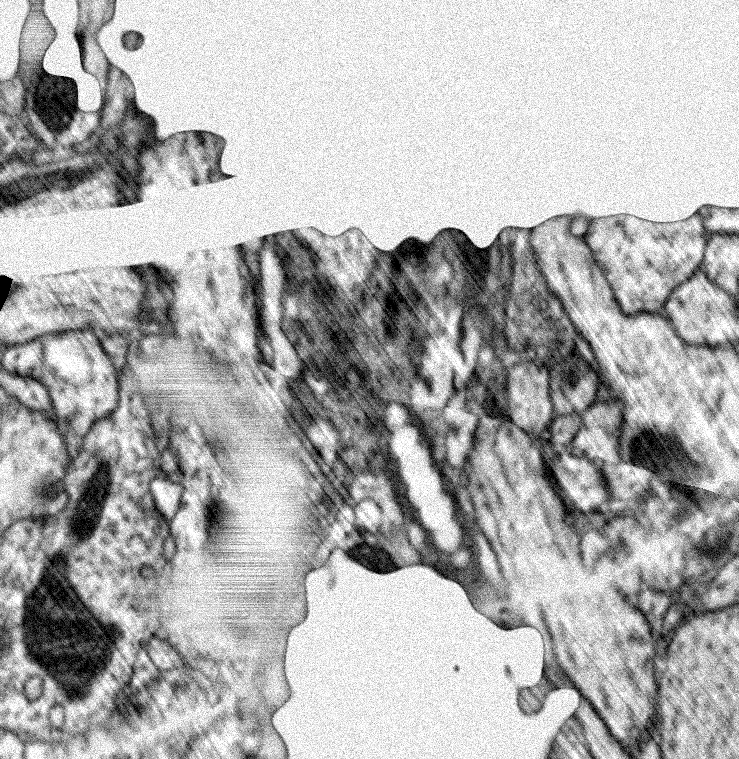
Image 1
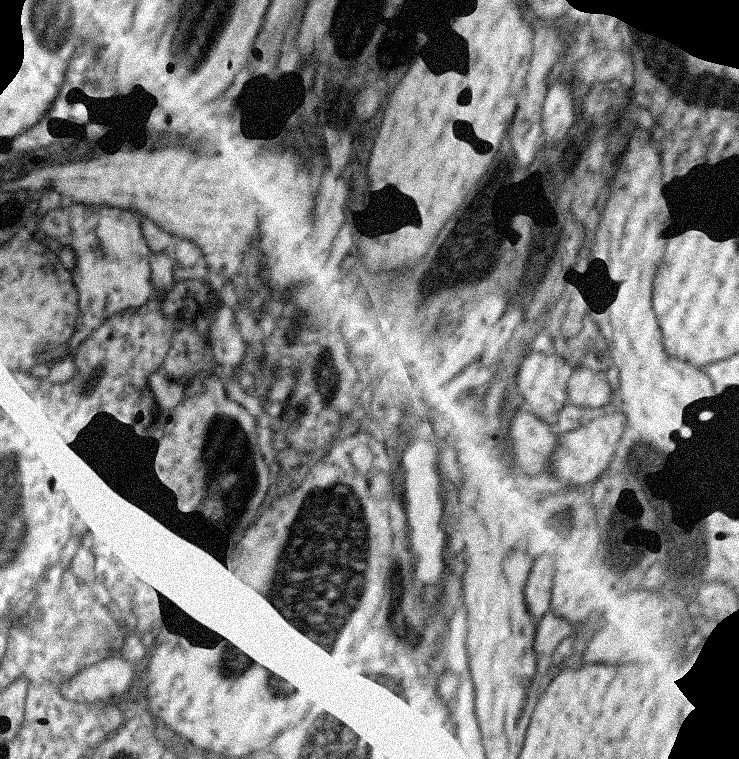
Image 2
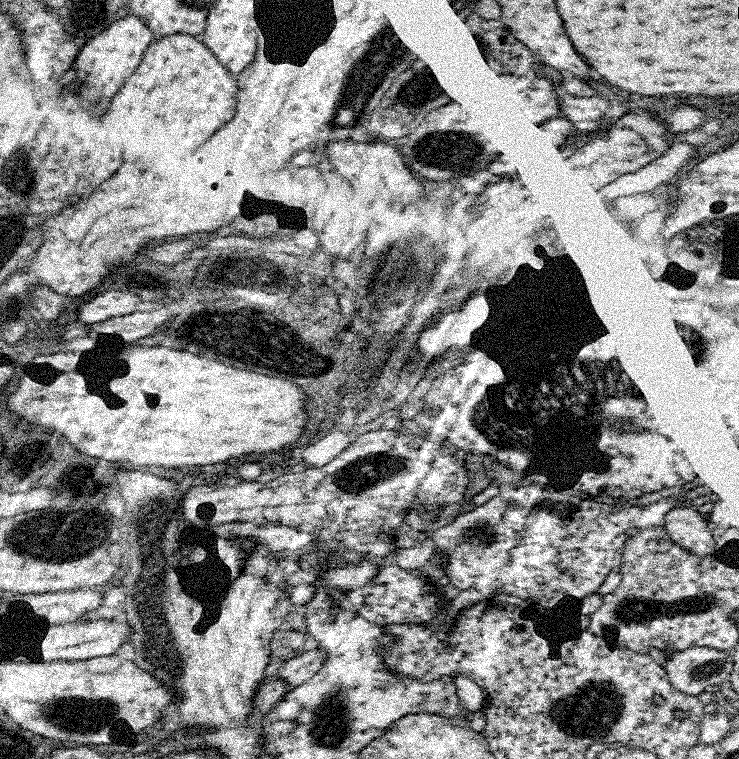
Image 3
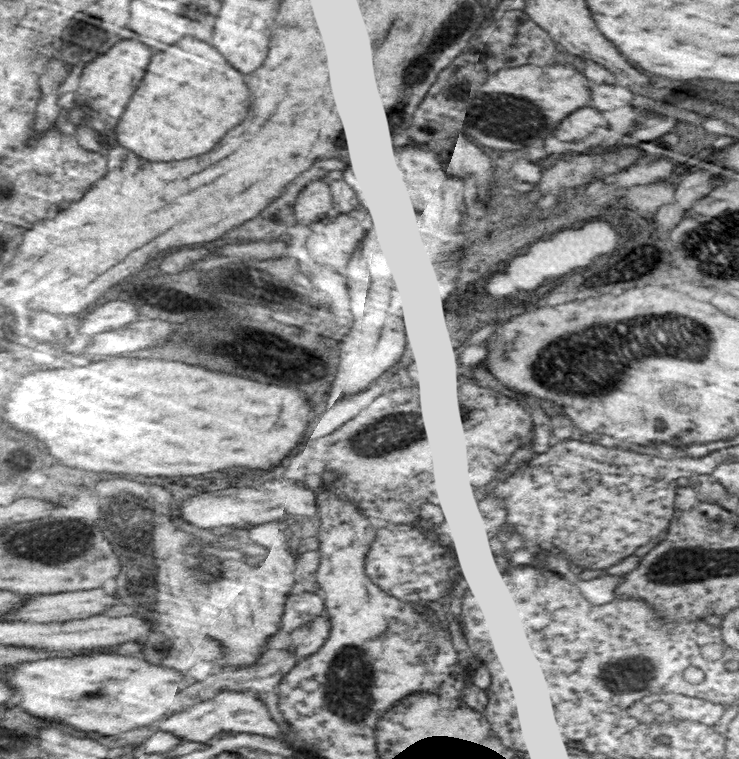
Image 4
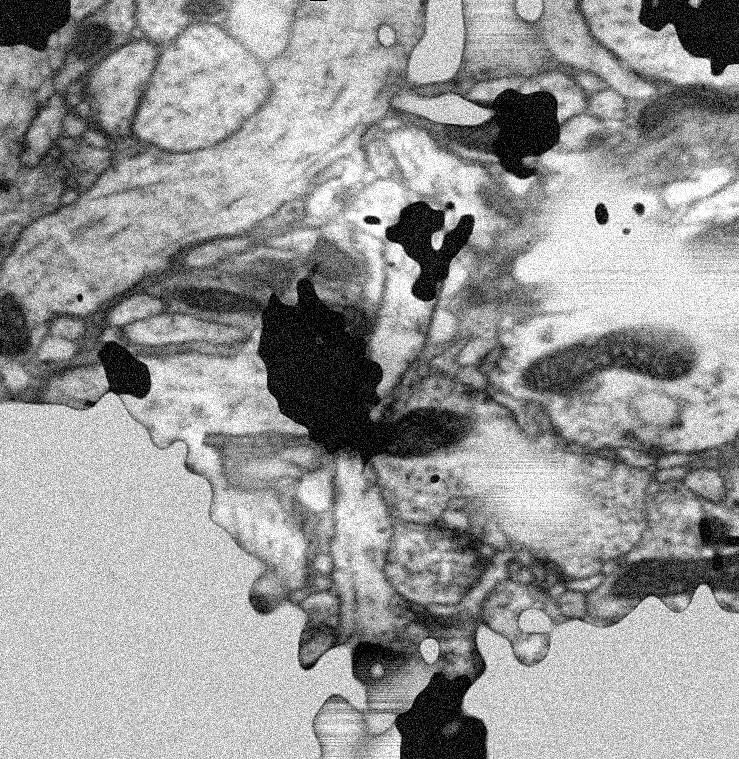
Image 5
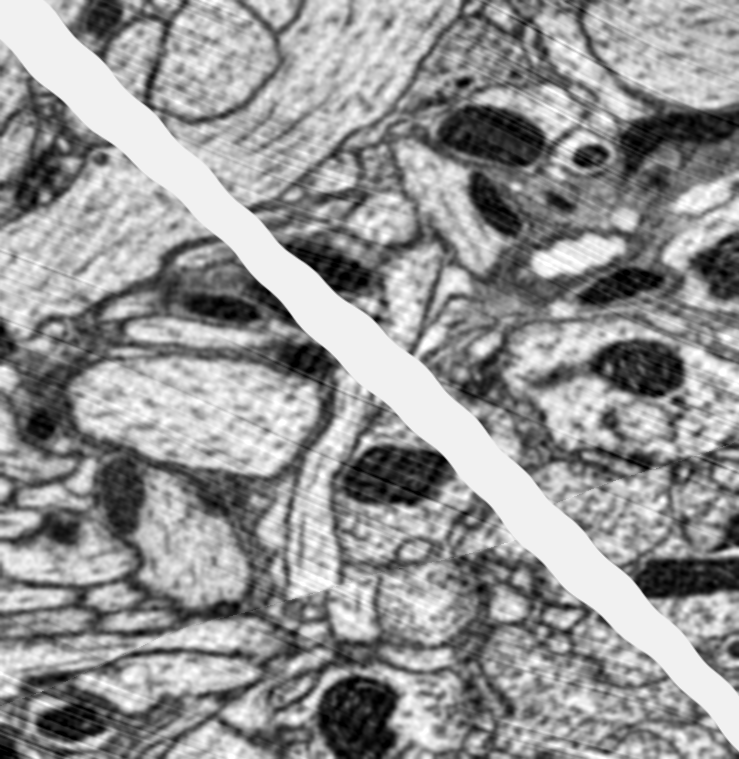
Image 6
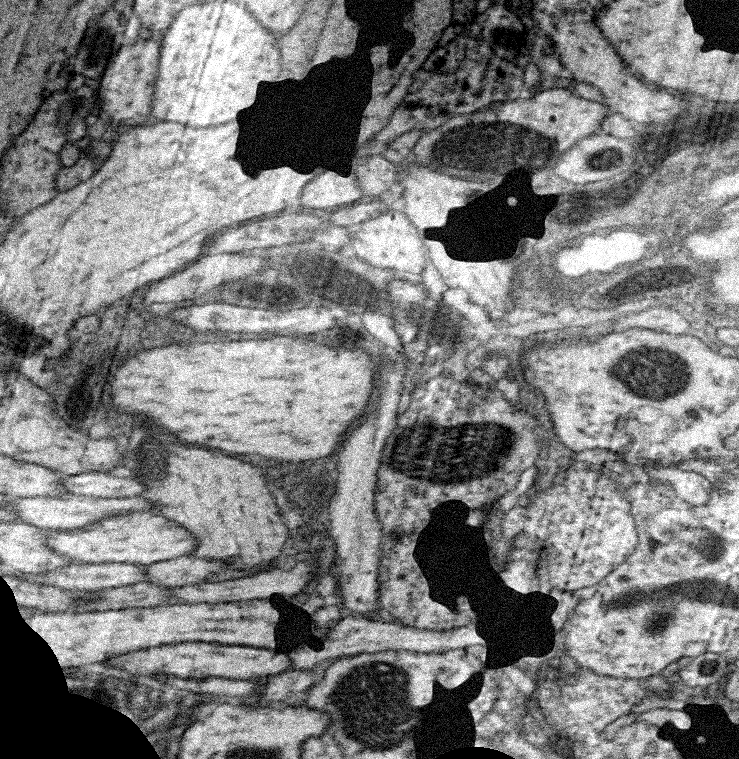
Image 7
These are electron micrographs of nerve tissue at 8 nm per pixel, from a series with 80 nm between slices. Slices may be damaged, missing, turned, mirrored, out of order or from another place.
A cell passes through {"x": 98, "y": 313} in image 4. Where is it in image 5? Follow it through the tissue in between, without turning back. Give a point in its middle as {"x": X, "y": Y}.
{"x": 139, "y": 307}

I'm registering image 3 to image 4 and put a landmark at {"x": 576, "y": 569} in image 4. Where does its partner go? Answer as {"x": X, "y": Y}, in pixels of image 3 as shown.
{"x": 537, "y": 609}

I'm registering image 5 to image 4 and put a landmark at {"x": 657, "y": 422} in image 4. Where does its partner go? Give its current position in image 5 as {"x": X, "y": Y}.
{"x": 629, "y": 433}

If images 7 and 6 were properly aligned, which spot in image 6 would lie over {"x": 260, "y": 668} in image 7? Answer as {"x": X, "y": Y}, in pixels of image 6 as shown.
{"x": 256, "y": 679}

